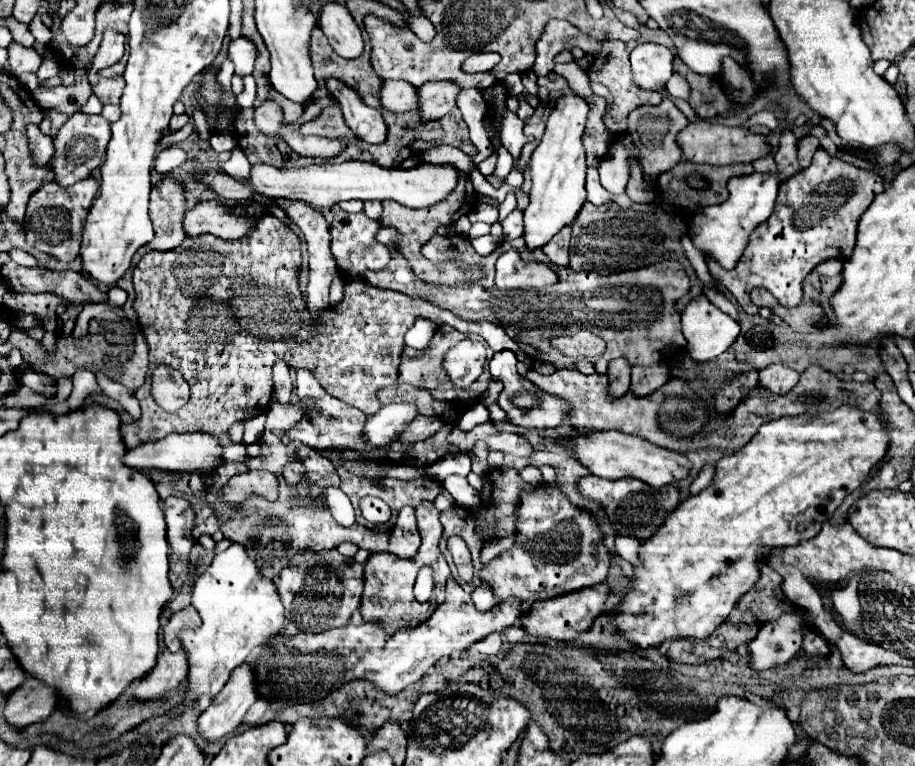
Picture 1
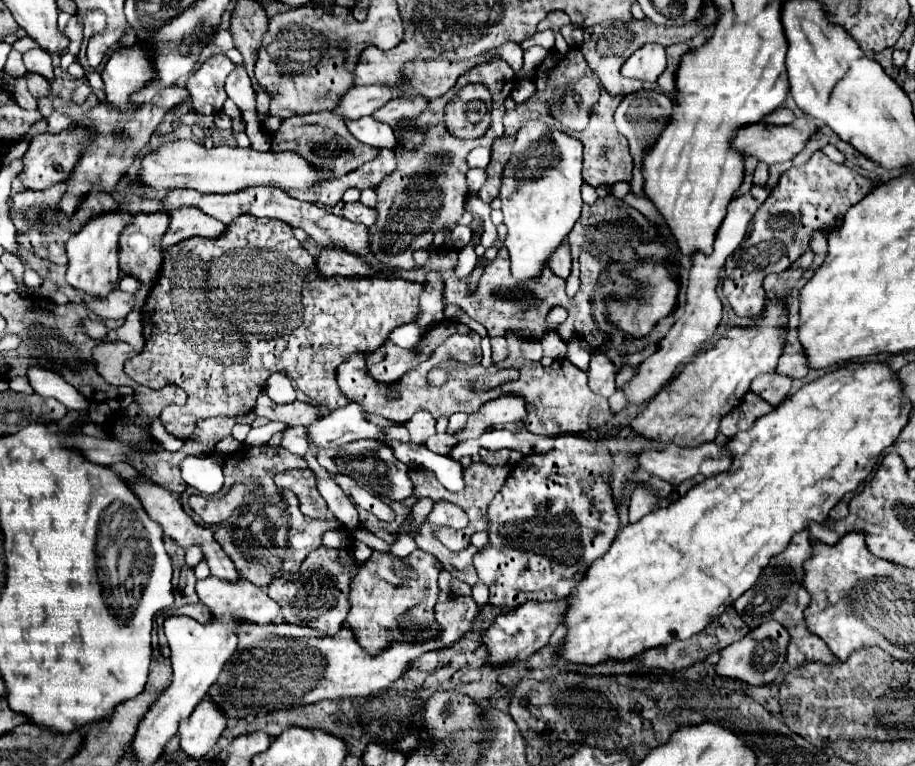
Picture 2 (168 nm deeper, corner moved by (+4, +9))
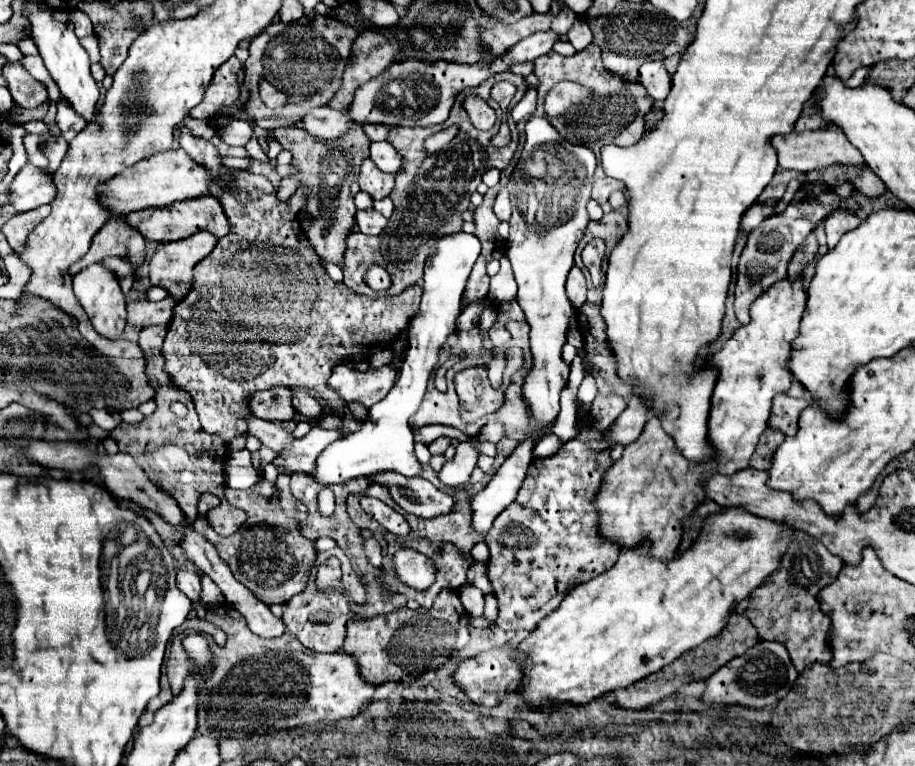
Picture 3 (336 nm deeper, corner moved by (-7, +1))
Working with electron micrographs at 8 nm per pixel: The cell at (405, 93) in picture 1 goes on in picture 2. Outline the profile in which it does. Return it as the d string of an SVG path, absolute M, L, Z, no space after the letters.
M377 82L371 86L355 86L355 90L349 90L347 98L343 98L343 102L339 102L339 106L333 112L343 120L347 118L355 120L377 112L391 98L393 98L393 88L383 82Z

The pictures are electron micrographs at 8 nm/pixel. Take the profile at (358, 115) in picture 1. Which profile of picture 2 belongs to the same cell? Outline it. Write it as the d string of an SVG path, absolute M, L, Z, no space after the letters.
M363 116L359 120L347 120L345 122L349 132L363 144L373 148L393 148L397 144L393 130L389 124L375 120L373 116Z

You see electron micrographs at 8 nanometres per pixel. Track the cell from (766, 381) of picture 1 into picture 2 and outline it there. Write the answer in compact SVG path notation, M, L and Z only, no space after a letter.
M779 372L757 376L751 382L751 392L761 396L763 400L767 400L771 406L777 406L779 402L783 402L785 396L789 394L789 388L791 388L789 376L779 374Z

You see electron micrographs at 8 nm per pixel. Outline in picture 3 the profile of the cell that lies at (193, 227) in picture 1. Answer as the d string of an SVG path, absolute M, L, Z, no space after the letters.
M194 234L182 242L168 242L162 246L162 250L156 250L156 254L150 258L150 282L154 286L164 286L170 290L170 296L182 300L190 290L192 290L192 268L206 258L214 246L216 246L216 238L212 234Z

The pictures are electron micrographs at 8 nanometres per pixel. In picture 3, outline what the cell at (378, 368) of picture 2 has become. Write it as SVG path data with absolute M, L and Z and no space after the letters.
M340 364L332 370L332 376L328 378L328 386L344 402L348 404L356 402L356 404L362 404L364 408L370 408L382 398L386 398L386 394L390 392L396 380L396 374L398 372L390 366L384 366L380 370L358 372Z

